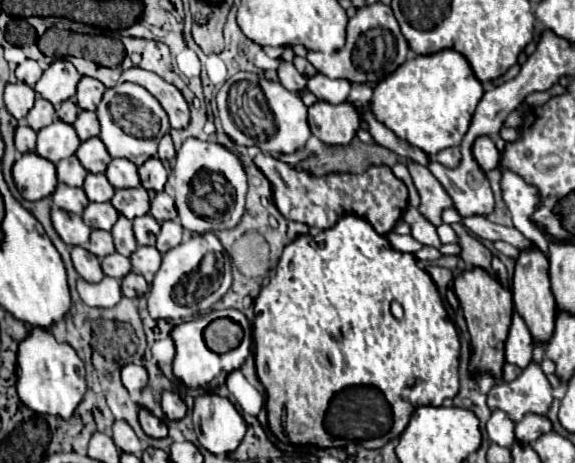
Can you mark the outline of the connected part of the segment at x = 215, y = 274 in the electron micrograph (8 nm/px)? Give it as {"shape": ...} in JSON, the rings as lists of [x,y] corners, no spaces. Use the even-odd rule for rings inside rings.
{"shape":[[[183,228],[181,245],[163,255],[161,269],[149,289],[149,313],[153,319],[187,321],[205,309],[211,309],[231,287],[231,259],[213,233],[198,234]]]}

